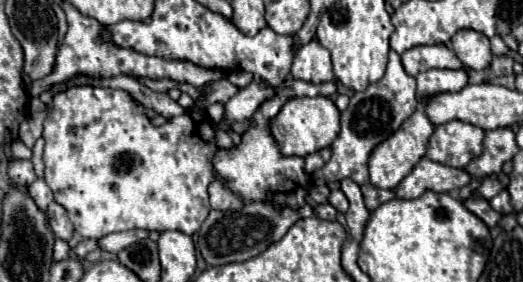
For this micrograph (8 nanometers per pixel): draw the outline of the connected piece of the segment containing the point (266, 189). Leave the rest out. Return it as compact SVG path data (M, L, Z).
M286 79L280 93L266 101L252 117L252 125L248 131L242 135L242 143L230 151L220 149L220 161L216 161L216 171L220 173L220 179L226 181L226 185L240 195L246 203L250 201L272 201L276 205L292 205L292 207L302 207L306 203L306 193L310 187L310 177L304 169L304 159L302 157L284 157L278 149L276 143L272 141L272 135L268 133L268 121L280 111L280 105L288 97L332 97L338 93L338 87L334 81L330 83L306 83L298 79Z

